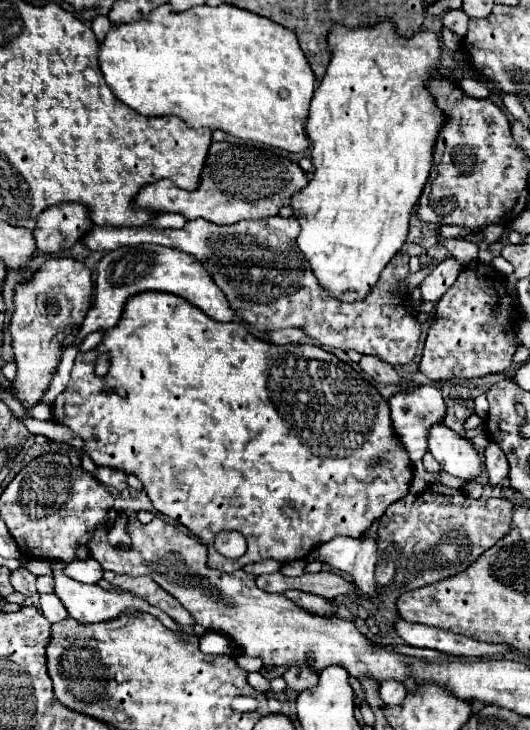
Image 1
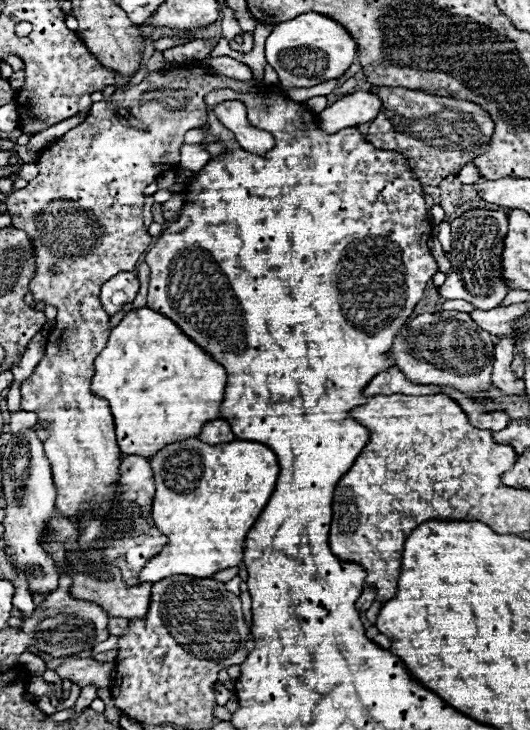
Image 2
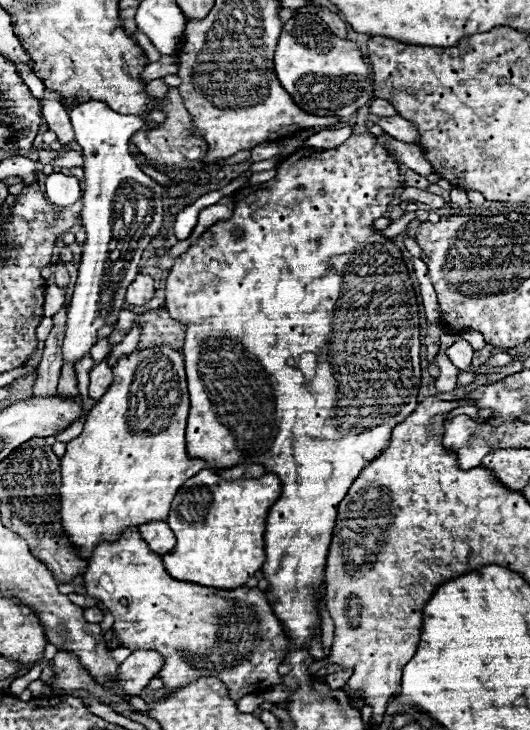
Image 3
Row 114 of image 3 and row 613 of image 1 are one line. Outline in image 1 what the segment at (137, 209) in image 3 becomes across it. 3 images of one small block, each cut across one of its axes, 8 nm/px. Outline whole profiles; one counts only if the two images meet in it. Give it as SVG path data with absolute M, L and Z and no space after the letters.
M54 562L52 570L54 570L54 578L56 578L56 596L62 600L62 604L66 606L68 614L78 620L80 624L96 624L96 622L106 622L106 620L116 620L122 614L134 614L134 612L150 612L156 618L162 618L164 612L160 608L154 608L150 604L146 604L146 600L130 594L130 592L120 592L120 590L104 590L96 584L80 584L76 580L72 580L70 576L64 574L63 569L65 563Z

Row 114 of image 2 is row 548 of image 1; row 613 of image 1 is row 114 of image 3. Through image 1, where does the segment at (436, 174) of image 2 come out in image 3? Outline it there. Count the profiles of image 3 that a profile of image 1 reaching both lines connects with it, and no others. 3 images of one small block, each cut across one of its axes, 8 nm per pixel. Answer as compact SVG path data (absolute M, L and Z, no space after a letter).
M374 98L370 102L370 114L378 114L378 116L394 116L394 106L388 100L382 98Z

